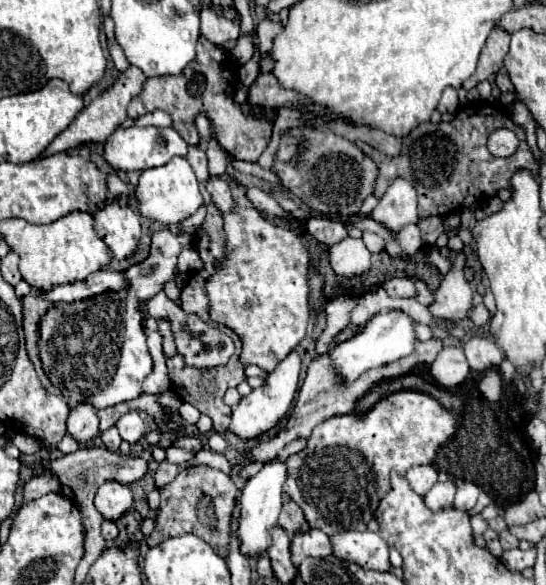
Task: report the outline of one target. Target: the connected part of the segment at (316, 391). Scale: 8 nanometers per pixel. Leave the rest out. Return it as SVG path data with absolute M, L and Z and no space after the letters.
M431 339L431 341L427 341L427 343L421 343L421 341L419 341L417 347L415 347L417 353L413 353L413 355L409 355L409 357L405 357L405 359L399 359L399 361L395 361L395 363L389 363L389 365L385 365L385 367L367 371L359 381L355 381L355 383L351 383L351 385L347 385L347 387L339 387L339 385L337 385L337 377L335 377L333 371L331 371L331 359L329 359L329 355L323 355L323 357L313 359L311 365L309 365L307 377L305 377L305 381L303 381L303 385L301 385L301 389L299 389L299 395L297 395L295 407L293 407L293 411L291 411L291 417L287 419L287 427L279 429L275 437L265 439L265 441L253 445L251 449L247 449L247 451L245 451L247 461L249 461L249 463L265 463L265 461L277 457L279 451L281 451L289 441L293 441L293 439L297 439L297 437L309 437L311 431L313 431L313 427L315 427L317 423L321 423L323 419L327 419L327 417L341 415L341 413L351 413L353 407L355 407L355 401L361 399L373 385L377 385L379 381L385 381L385 379L395 379L395 377L407 375L407 373L421 361L421 355L427 355L427 351L435 351L435 355L437 355L437 353L441 351L441 347L443 347L443 341L441 341L441 339Z

